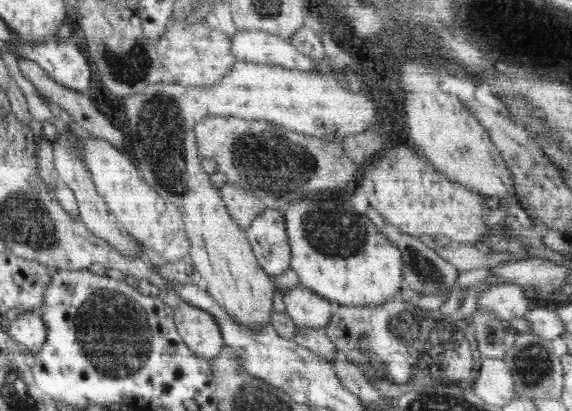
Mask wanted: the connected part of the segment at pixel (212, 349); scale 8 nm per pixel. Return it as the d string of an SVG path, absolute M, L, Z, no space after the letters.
M181 302L173 308L173 315L180 337L196 356L209 360L220 354L225 343L220 327L210 313Z

